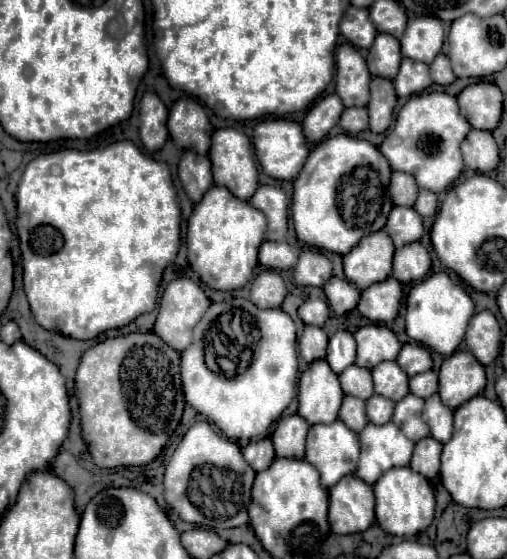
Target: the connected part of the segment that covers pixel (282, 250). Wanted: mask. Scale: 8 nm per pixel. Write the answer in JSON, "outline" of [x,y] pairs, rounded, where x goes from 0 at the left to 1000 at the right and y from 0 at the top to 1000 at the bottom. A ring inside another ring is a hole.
{"outline":[[[519,433],[511,444],[511,472],[535,483],[566,483],[586,472],[586,451],[566,433]]]}

